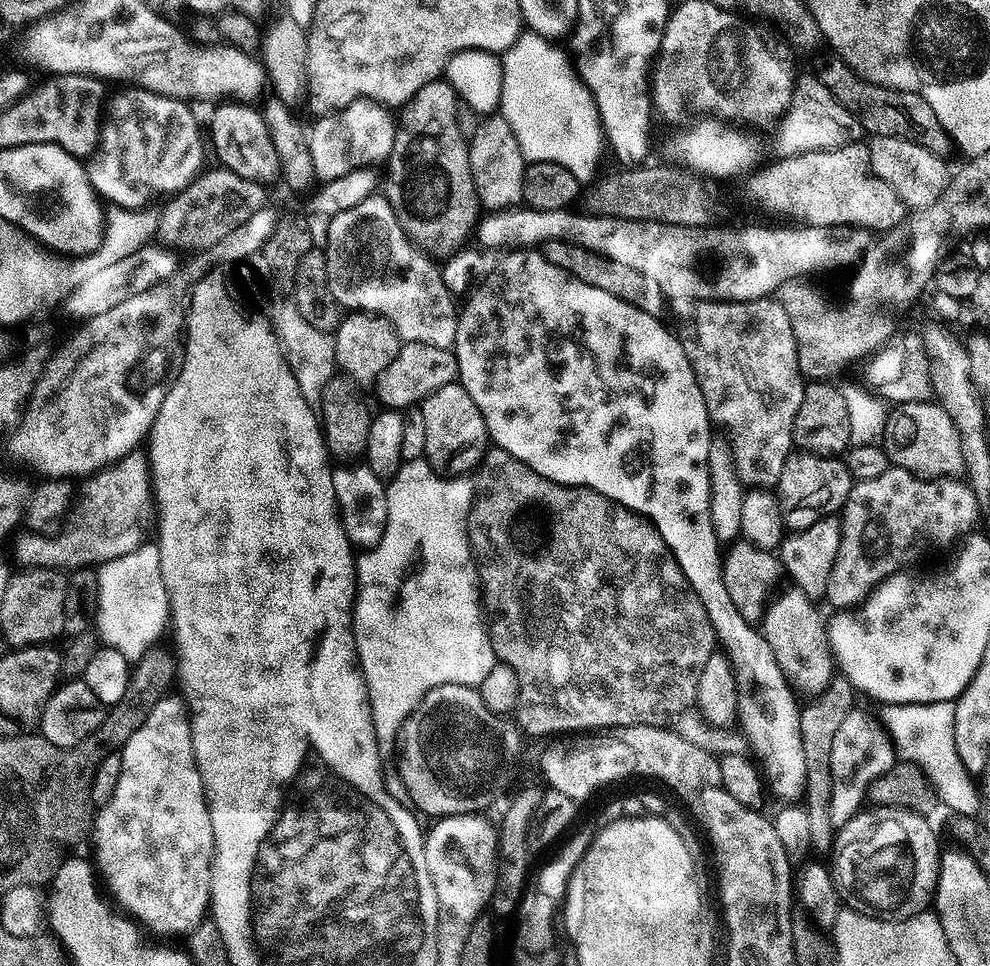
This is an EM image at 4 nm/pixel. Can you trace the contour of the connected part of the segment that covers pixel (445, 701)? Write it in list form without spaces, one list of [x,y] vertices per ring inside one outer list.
[[[473,685],[434,686],[434,690],[421,698],[420,705],[400,727],[398,756],[400,752],[400,780],[404,783],[404,792],[418,811],[431,818],[487,813],[487,808],[511,786],[516,776],[520,740],[522,733],[519,727],[511,719],[492,712]]]

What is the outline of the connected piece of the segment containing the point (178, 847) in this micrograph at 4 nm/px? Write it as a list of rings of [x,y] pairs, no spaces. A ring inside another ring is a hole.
[[[175,695],[163,696],[158,706],[146,714],[146,722],[130,734],[120,749],[121,772],[108,800],[95,809],[90,844],[96,847],[94,864],[102,880],[104,875],[106,888],[108,883],[110,896],[112,891],[111,899],[127,915],[139,921],[149,933],[184,938],[199,926],[209,911],[212,855],[216,853],[216,847],[214,826],[210,826],[208,799],[204,797],[204,783],[194,758],[188,705]]]

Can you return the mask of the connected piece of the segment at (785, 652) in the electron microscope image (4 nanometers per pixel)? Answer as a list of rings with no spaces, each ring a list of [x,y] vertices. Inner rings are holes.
[[[788,586],[781,596],[773,595],[768,600],[762,617],[764,637],[770,650],[774,650],[774,658],[778,658],[778,666],[782,666],[782,674],[788,679],[793,689],[812,692],[808,694],[822,692],[834,680],[834,676],[832,676],[834,657],[832,647],[828,644],[828,625],[825,617],[820,617],[820,612],[816,607],[818,607],[817,601],[811,600],[803,590],[795,586]]]

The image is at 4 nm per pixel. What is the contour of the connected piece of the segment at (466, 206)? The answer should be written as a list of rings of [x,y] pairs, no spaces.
[[[447,80],[426,82],[399,109],[394,146],[386,161],[388,173],[382,176],[382,194],[390,202],[402,230],[419,248],[436,258],[459,253],[465,247],[464,235],[471,228],[473,231],[478,220],[468,140],[458,130],[456,121],[460,105]]]

